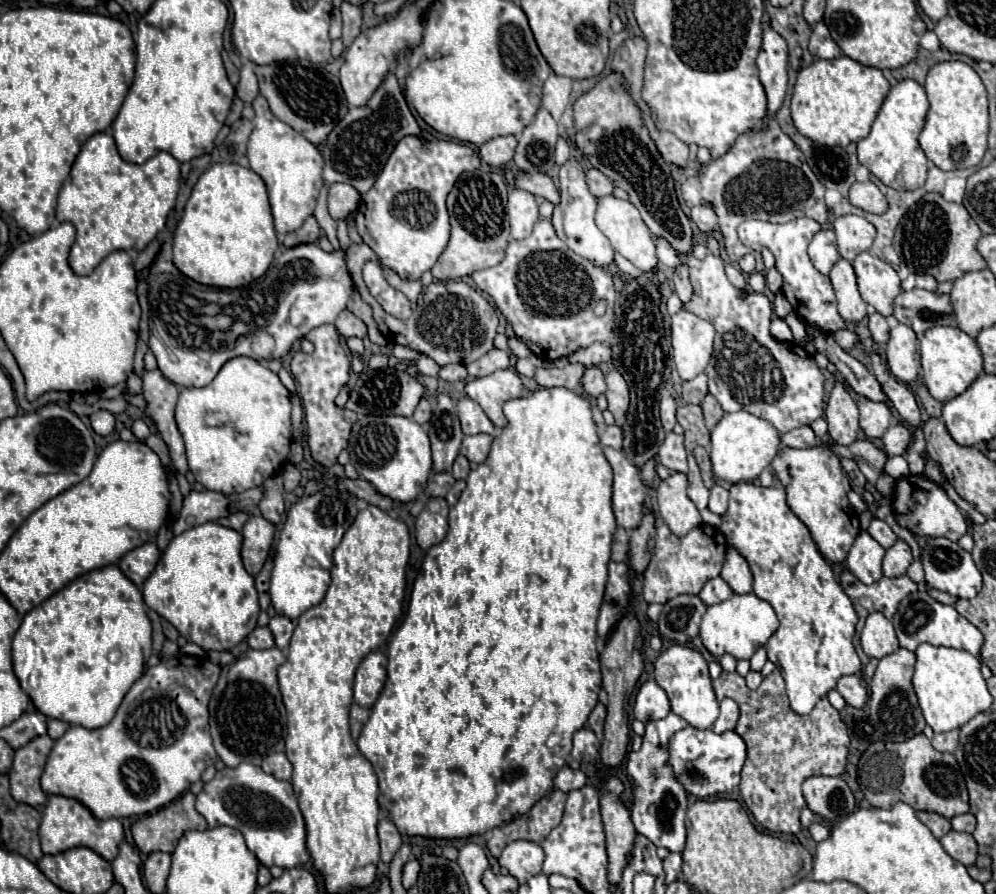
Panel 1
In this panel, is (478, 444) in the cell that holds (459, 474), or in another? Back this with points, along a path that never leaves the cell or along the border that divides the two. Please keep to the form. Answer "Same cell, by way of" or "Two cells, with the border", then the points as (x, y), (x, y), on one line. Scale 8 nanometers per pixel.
Two cells, with the border (460, 453), (466, 456), (466, 458), (470, 461), (470, 464), (472, 466)

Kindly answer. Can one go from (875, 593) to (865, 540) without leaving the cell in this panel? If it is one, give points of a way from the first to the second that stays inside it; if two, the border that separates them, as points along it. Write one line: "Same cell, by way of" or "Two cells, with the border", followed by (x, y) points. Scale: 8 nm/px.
Two cells, with the border (843, 566), (848, 567), (848, 570), (860, 582), (867, 585), (877, 582), (883, 575)

